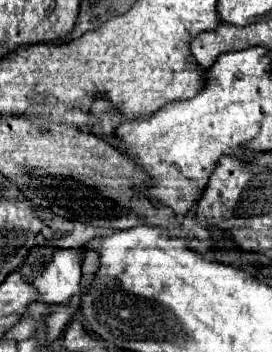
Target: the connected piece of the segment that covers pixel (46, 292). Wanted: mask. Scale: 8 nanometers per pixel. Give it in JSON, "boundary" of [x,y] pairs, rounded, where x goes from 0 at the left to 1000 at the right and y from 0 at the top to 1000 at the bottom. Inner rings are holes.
{"boundary":[[[213,707],[191,741],[162,759],[154,781],[132,787],[132,827],[147,827],[154,861],[250,861],[265,838],[287,838],[294,815],[294,707]]]}

